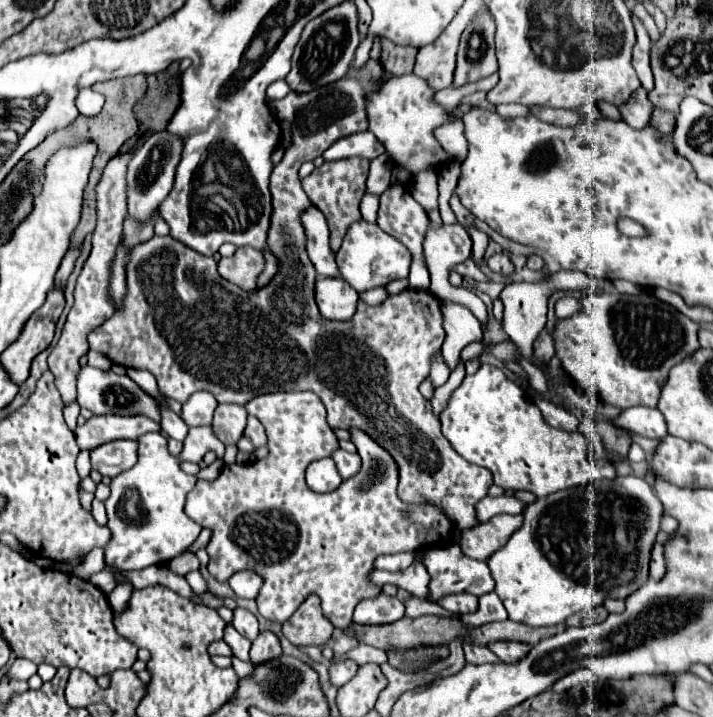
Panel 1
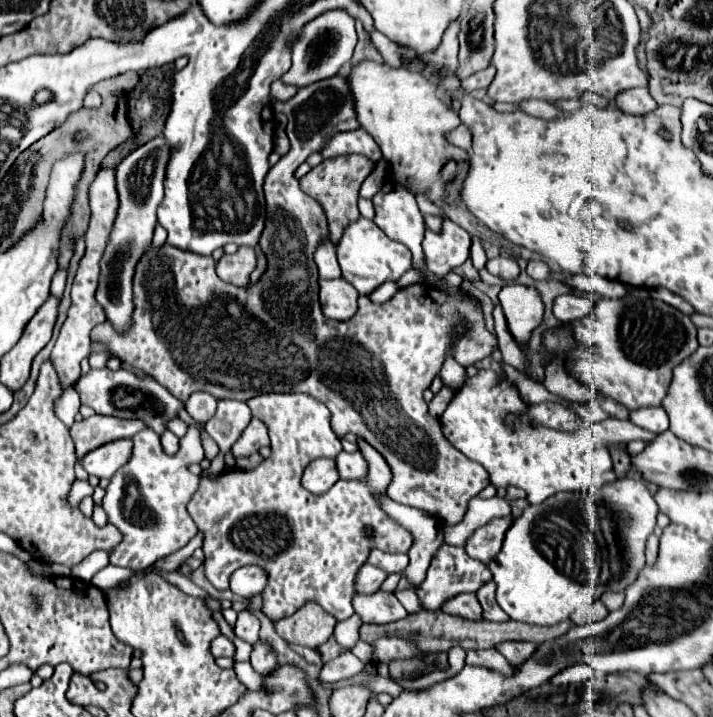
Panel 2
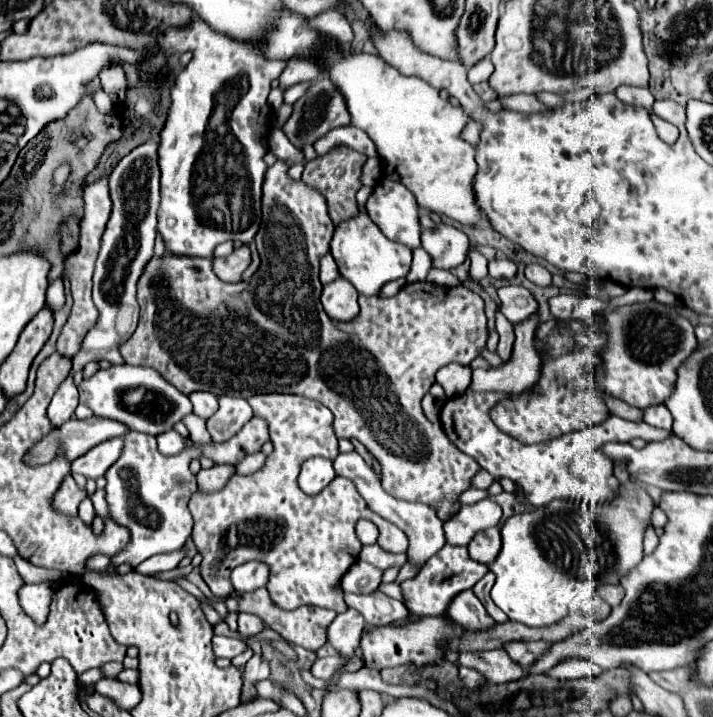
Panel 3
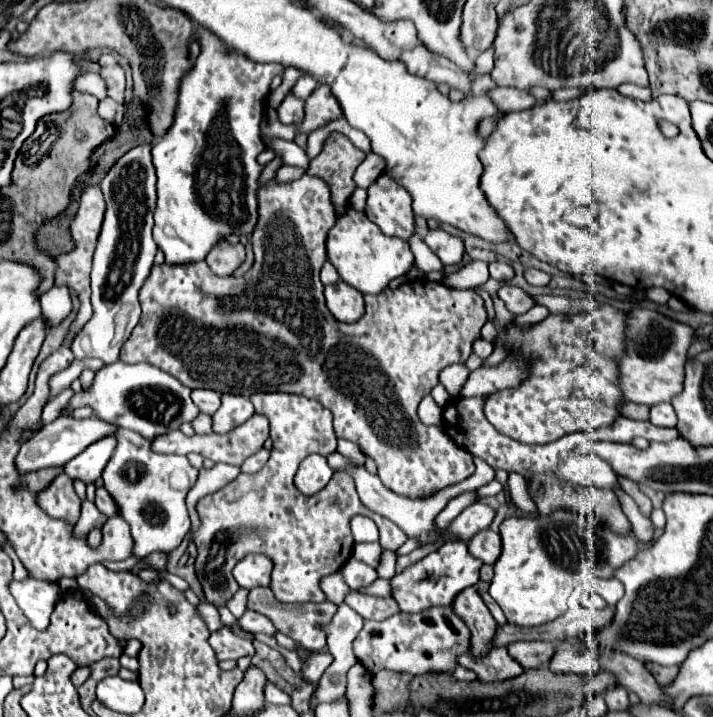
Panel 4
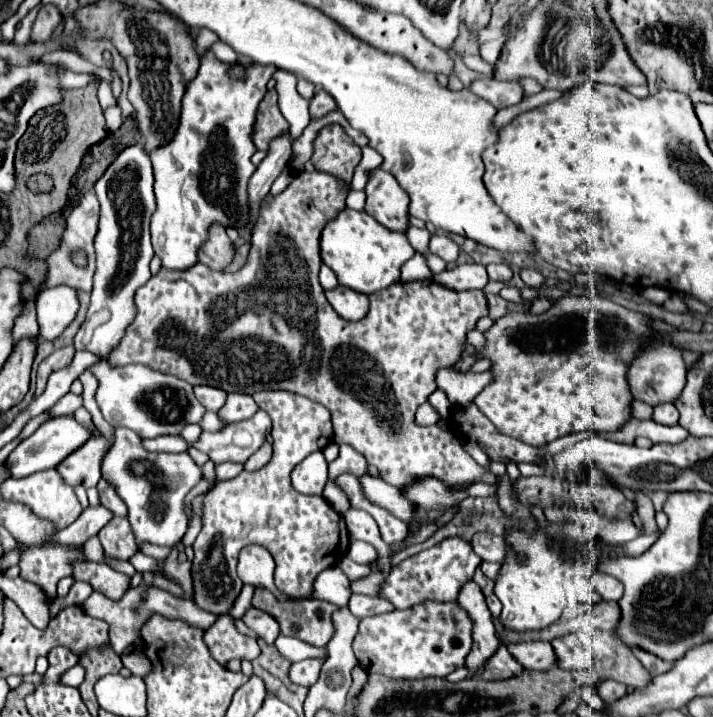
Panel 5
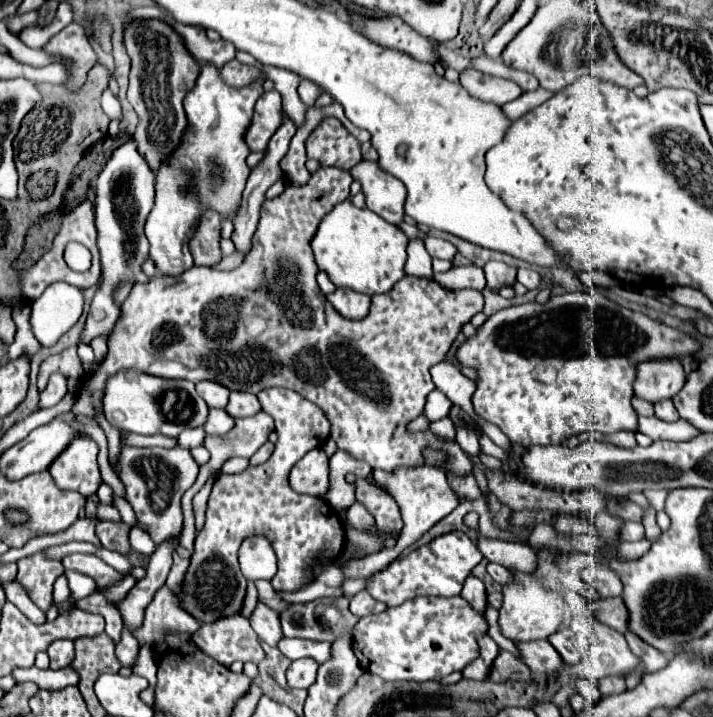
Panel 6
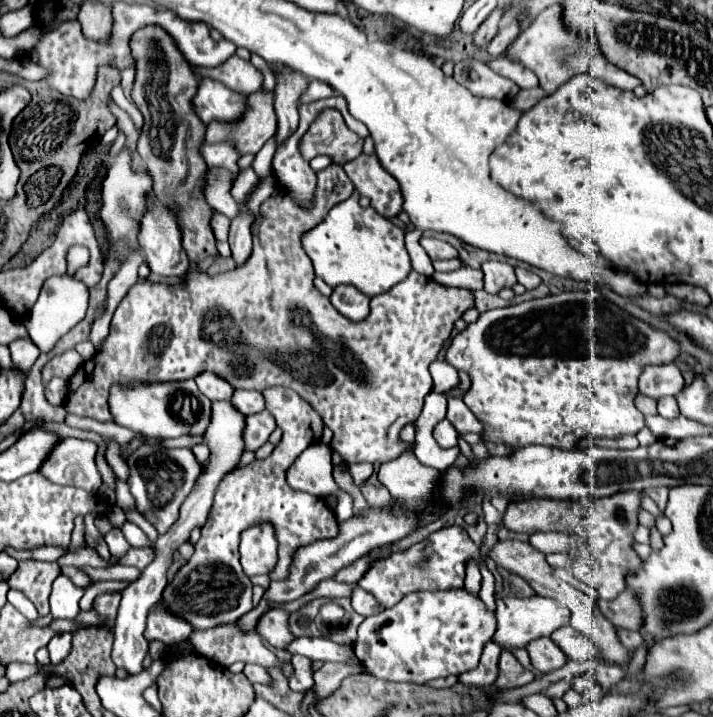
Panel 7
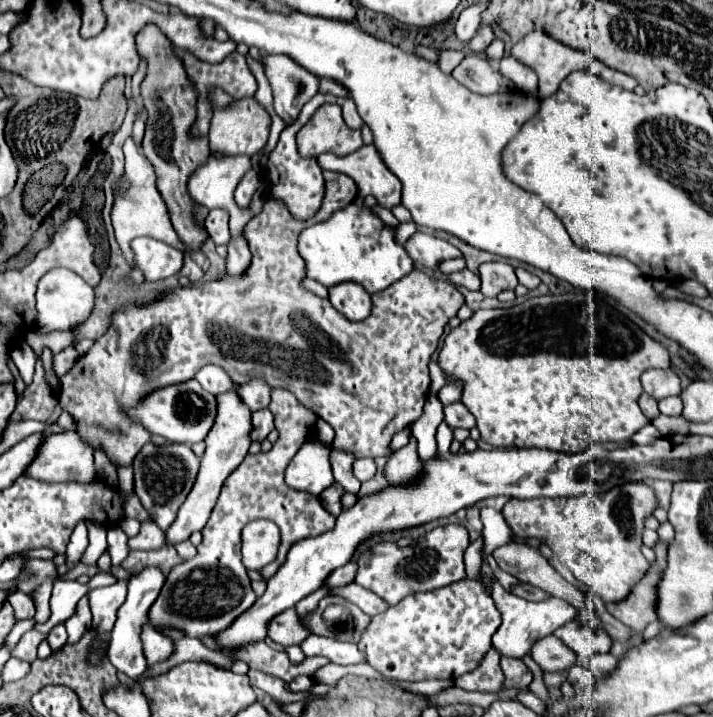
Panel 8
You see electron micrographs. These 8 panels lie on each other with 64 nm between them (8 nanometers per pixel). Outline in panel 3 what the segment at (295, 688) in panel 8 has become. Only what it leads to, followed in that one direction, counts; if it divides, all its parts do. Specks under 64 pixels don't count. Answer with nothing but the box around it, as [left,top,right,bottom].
[310,656,342,680]

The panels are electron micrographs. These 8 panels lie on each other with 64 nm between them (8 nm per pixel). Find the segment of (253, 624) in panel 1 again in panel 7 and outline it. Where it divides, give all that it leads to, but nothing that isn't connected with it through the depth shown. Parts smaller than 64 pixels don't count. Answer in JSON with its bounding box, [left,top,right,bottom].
[258,608,296,648]

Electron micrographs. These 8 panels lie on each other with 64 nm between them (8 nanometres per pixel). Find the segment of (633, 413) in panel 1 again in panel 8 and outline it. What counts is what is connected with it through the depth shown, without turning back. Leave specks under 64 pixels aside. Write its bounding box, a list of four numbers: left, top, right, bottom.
[658,396,682,416]

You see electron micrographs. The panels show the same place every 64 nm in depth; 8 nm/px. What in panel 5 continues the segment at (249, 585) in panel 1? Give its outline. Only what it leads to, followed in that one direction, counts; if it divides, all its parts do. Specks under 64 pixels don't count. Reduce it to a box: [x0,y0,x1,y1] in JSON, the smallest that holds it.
[238,544,286,601]

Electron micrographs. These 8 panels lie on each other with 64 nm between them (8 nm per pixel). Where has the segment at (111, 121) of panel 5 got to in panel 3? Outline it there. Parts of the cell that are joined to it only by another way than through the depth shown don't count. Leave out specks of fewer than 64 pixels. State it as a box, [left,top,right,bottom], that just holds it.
[94,92,116,114]

